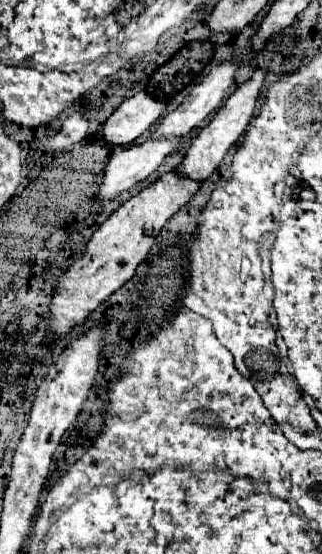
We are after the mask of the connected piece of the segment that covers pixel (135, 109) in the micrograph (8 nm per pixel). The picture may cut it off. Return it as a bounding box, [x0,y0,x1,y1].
[100,92,166,146]

